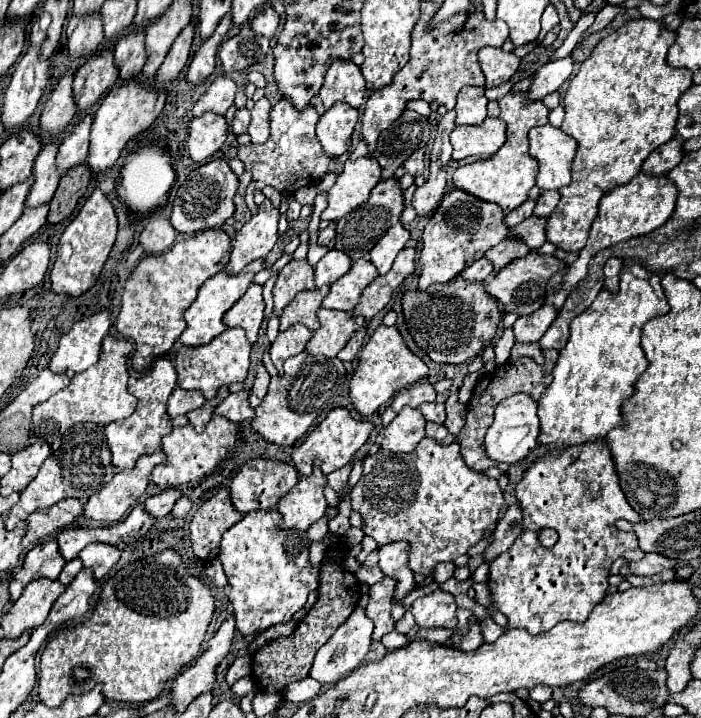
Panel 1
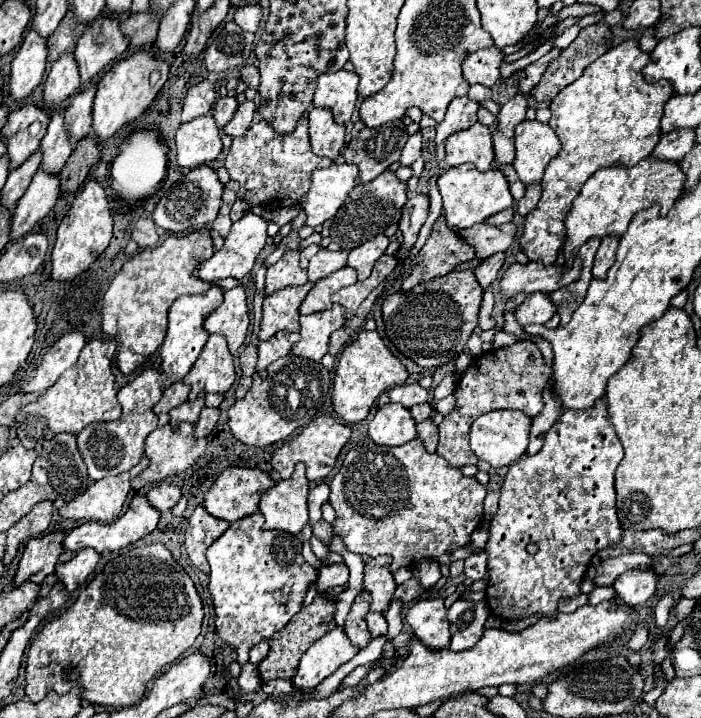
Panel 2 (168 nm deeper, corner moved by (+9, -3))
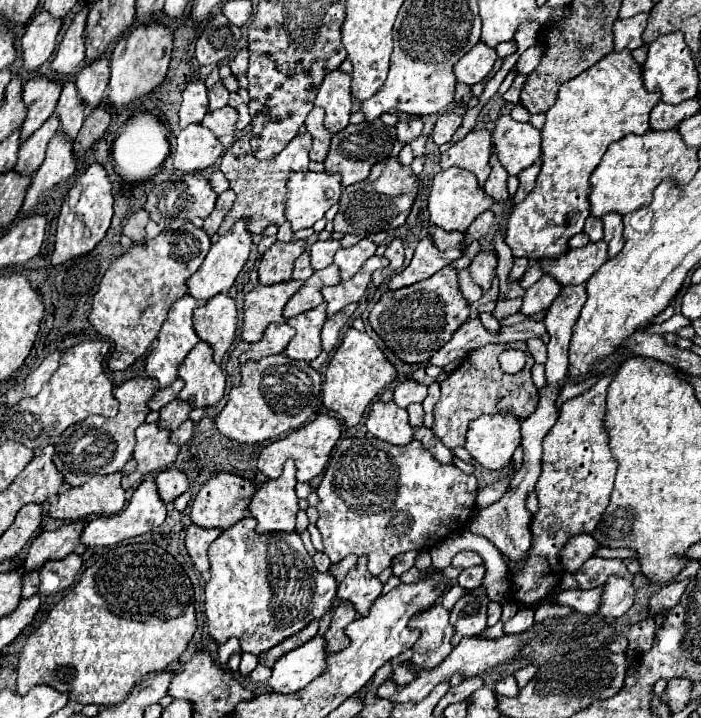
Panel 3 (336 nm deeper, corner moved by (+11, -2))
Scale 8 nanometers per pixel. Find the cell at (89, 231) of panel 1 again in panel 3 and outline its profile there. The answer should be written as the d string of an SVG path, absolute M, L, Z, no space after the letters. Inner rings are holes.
M93 163L81 177L77 177L75 185L71 187L71 191L61 207L57 235L55 235L55 251L51 255L51 263L63 265L67 261L87 255L105 237L105 233L111 225L111 217L113 217L111 183L107 179L105 169L99 163Z

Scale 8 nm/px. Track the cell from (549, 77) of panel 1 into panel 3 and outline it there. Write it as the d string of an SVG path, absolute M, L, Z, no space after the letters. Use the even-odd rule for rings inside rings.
M491 147L491 159L489 159L489 165L491 165L491 175L489 179L485 181L483 189L487 195L493 195L495 201L505 201L509 197L507 193L507 177L509 173L505 171L505 167L499 163L497 159L497 149Z

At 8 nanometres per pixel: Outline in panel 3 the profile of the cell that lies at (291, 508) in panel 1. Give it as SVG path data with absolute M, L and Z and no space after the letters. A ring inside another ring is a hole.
M289 459L281 477L265 481L251 499L249 511L257 519L257 533L269 531L295 531L295 515L299 511L299 499L295 495L297 467Z

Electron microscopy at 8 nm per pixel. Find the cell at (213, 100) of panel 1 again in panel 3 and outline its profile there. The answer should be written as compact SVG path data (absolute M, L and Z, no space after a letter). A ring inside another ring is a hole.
M193 81L183 91L183 101L179 107L179 125L181 129L189 123L199 123L207 113L207 95L209 89L203 81Z

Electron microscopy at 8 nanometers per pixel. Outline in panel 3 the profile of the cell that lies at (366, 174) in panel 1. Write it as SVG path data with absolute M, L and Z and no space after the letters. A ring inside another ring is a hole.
M291 173L285 217L293 231L313 227L325 211L341 197L341 175L335 173Z

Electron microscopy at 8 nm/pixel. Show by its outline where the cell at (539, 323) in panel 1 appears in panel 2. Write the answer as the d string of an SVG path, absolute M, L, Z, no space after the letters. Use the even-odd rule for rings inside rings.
M535 292L523 300L523 304L515 310L515 318L521 326L527 324L545 324L555 314L555 304L547 294Z

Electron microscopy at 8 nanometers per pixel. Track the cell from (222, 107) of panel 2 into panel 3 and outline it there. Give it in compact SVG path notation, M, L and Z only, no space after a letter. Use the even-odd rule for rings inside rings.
M215 83L211 89L209 89L209 111L217 111L217 109L223 109L229 101L229 91L225 89L223 83Z

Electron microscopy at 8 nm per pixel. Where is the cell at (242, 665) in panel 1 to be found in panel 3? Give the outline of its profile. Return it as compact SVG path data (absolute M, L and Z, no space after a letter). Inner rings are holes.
M245 517L233 527L225 529L209 547L211 579L205 585L205 615L211 637L221 645L229 637L241 641L243 651L259 655L295 631L301 631L309 619L323 617L333 605L335 581L329 573L319 573L297 533L255 533L255 519Z

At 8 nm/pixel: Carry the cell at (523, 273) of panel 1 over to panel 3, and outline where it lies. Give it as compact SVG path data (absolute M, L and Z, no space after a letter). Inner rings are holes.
M605 241L587 243L581 249L569 249L557 259L539 259L545 275L551 275L561 287L585 283L607 261Z

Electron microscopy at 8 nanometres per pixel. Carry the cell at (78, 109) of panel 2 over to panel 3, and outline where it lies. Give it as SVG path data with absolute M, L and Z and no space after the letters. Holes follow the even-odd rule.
M107 57L85 65L77 73L75 85L77 85L81 101L87 107L87 113L97 109L103 103L107 83L109 83L109 59Z

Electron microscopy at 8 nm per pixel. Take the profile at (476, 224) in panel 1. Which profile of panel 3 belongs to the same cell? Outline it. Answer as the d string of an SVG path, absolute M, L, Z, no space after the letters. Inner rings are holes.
M425 237L425 239L419 241L409 267L391 277L389 289L401 289L401 287L419 283L423 279L429 279L431 275L435 275L439 269L447 267L457 257L461 257L461 251L457 251L457 249L439 251L435 247L433 239L431 237Z

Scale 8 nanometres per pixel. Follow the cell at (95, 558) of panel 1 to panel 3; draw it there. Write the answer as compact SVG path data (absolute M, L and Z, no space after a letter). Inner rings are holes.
M71 553L59 561L45 563L41 567L39 593L41 595L53 595L53 593L61 593L67 587L71 587L81 565L83 565L83 559L77 553Z

